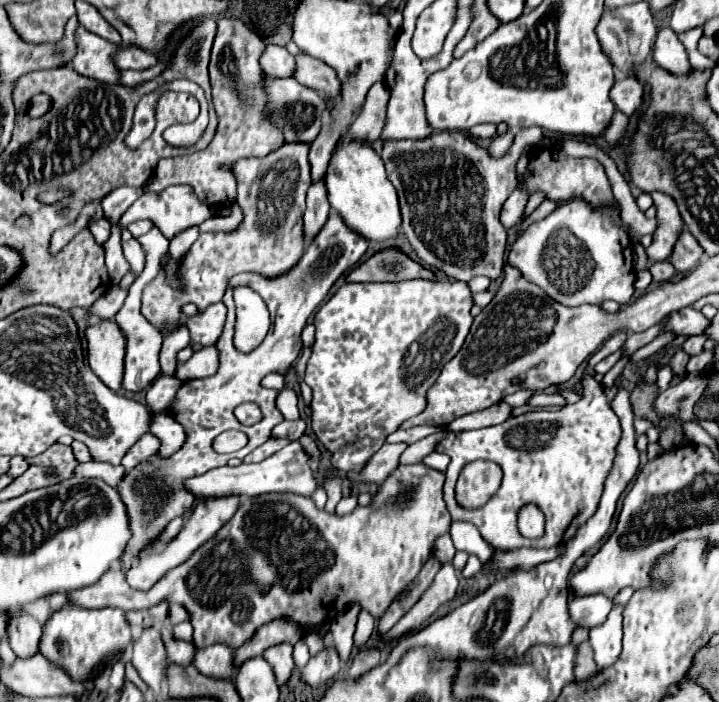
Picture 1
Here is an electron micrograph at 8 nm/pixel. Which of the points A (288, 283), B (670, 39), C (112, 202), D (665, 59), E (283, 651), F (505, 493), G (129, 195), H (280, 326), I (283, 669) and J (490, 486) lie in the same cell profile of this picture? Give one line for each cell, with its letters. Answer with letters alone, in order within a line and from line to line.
A H
B D
C G
E I
F
J

